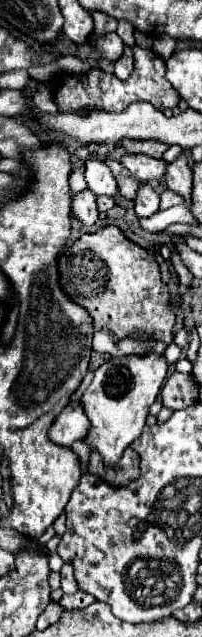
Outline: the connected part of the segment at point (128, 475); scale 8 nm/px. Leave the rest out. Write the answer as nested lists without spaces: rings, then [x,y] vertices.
[[[129,447],[119,465],[115,465],[115,469],[111,467],[105,467],[99,453],[93,453],[91,451],[91,459],[89,459],[89,473],[91,475],[97,475],[101,481],[105,481],[107,485],[113,485],[113,487],[125,487],[129,485],[131,481],[137,481],[139,479],[139,455]]]

